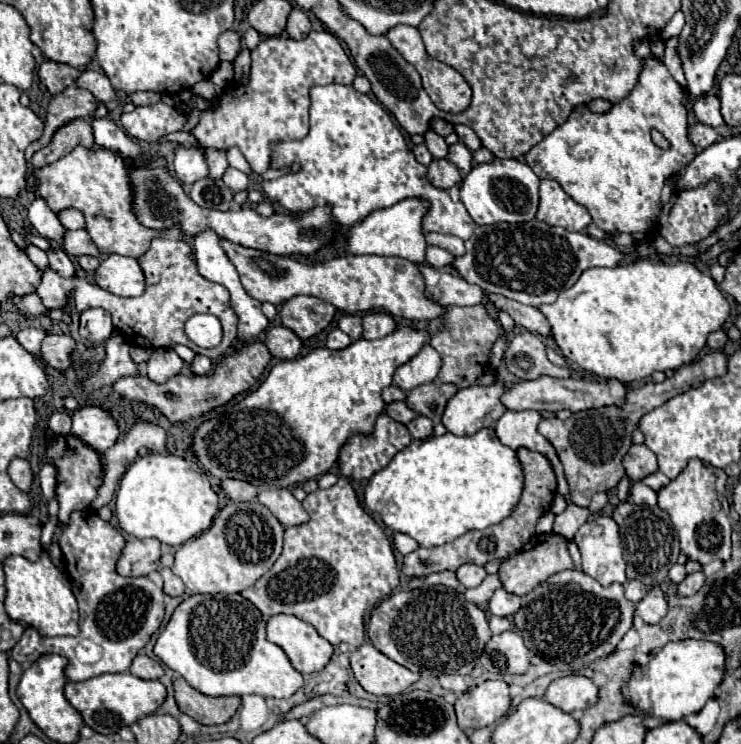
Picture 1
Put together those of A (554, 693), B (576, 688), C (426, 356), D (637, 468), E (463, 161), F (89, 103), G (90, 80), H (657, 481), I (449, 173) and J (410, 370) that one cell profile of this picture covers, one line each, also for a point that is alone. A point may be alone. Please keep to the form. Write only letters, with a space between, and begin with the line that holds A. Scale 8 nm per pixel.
A B
C J
D
E
F
G
H
I

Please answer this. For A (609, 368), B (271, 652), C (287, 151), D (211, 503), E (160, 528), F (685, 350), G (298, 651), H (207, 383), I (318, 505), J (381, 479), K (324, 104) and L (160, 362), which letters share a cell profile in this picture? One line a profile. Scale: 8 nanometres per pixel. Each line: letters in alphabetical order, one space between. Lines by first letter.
A F
B
C K
D E
G
H
I
J
L

